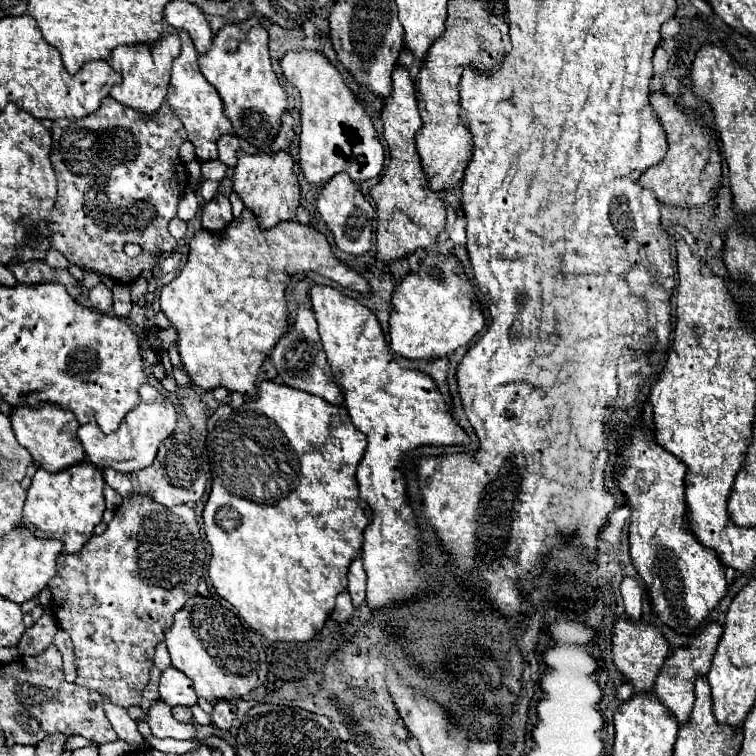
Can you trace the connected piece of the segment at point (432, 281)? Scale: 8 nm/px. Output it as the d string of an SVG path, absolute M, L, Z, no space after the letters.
M428 254L418 272L408 274L394 290L390 314L390 346L410 360L436 360L466 346L484 328L484 316L462 264L454 256Z

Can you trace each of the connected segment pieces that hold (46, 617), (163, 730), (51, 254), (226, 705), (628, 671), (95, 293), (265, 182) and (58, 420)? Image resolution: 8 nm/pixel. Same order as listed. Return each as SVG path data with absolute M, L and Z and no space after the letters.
M44 608L42 618L22 634L22 638L18 642L18 652L26 654L26 656L36 656L36 654L44 652L52 644L56 632L58 632L56 618L50 612L50 608Z
M154 700L152 706L146 710L146 722L156 738L178 738L190 740L194 736L194 728L180 724L172 718L172 708L162 700Z
M50 249L48 251L45 261L47 261L48 265L52 266L53 268L68 269L70 265L67 258L64 255L62 255L60 252L54 249Z
M220 700L214 704L214 712L212 712L212 722L222 728L222 730L230 730L232 722L236 718L236 706L230 700Z
M622 616L612 628L612 658L616 670L634 686L634 692L650 692L654 688L654 680L668 658L668 642L660 634L660 630L646 622L630 622Z
M98 282L94 288L88 290L88 300L98 312L110 312L112 310L112 292L106 284Z
M238 152L238 164L234 168L234 192L242 198L246 208L250 208L262 228L272 228L278 222L294 220L296 208L300 204L300 186L294 174L294 158L288 152L274 154L246 154Z
M42 402L38 408L24 404L24 406L12 408L10 420L12 420L12 428L14 428L18 444L24 446L32 454L34 462L38 462L38 466L42 466L44 470L60 472L64 468L70 468L82 460L86 460L84 448L76 436L76 430L80 424L72 410L60 408L50 402Z

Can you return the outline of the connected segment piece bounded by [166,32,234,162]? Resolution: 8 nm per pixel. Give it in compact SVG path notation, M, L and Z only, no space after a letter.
M180 32L180 40L182 40L182 52L174 60L172 80L170 80L170 86L168 86L166 102L172 108L172 112L182 120L182 124L188 132L188 140L196 146L196 158L202 160L202 162L214 160L214 158L218 158L218 150L216 150L218 138L222 134L234 134L234 128L222 112L222 100L220 100L216 88L212 88L208 84L208 80L202 76L202 72L198 68L198 62L196 62L198 52L192 44L192 38L186 32Z

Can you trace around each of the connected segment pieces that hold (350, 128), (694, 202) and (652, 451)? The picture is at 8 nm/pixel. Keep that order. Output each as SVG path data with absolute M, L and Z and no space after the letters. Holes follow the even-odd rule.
M288 52L280 66L284 70L286 80L290 80L296 90L300 92L300 170L304 178L314 186L324 186L334 174L348 172L352 182L362 182L376 178L384 166L384 148L378 140L378 134L372 126L370 116L366 114L364 106L352 96L350 88L344 84L340 72L318 52Z
M664 92L652 94L650 104L652 104L652 110L658 116L658 120L660 120L664 132L666 132L668 152L666 152L666 156L660 164L648 168L640 176L638 184L642 188L652 190L660 204L680 206L680 208L686 208L686 210L702 208L704 204L708 204L710 200L716 198L714 190L718 190L720 174L722 174L716 136L712 134L712 130L708 130L704 126L702 120L696 120L694 116L680 112L676 108L676 104ZM712 144L714 144L714 148L712 148Z
M644 424L634 428L630 438L632 444L622 448L626 470L618 478L618 486L632 510L628 528L630 556L638 576L648 586L658 618L676 634L694 634L728 592L724 566L718 554L702 546L684 526L684 474L688 468L660 448L652 438L652 430Z

